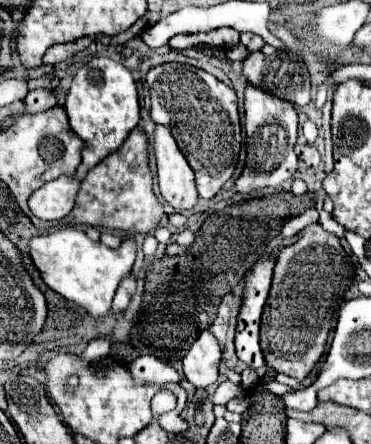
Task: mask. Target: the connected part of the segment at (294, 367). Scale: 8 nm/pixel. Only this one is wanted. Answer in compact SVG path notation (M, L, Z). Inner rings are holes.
M319 224L307 226L295 244L281 248L269 300L261 316L261 350L269 368L297 380L311 372L325 352L331 318L339 310L347 286L353 284L353 268L339 238L325 232ZM281 284L285 284L285 292L281 292Z

